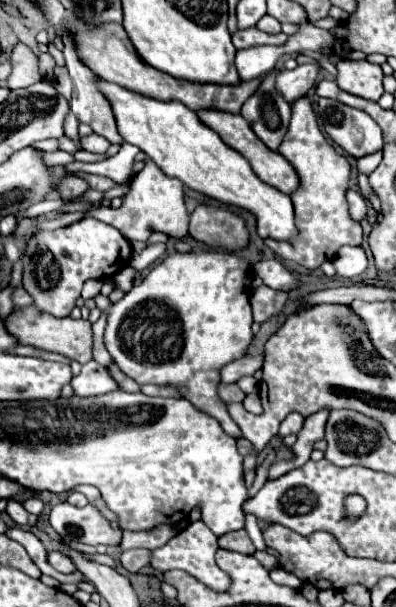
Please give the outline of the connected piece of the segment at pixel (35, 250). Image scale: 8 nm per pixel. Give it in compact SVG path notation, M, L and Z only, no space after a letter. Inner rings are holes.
M83 216L83 220L55 232L37 232L23 256L23 288L33 296L35 306L43 312L63 318L75 308L81 288L87 280L103 280L117 274L131 258L131 244L113 226Z

